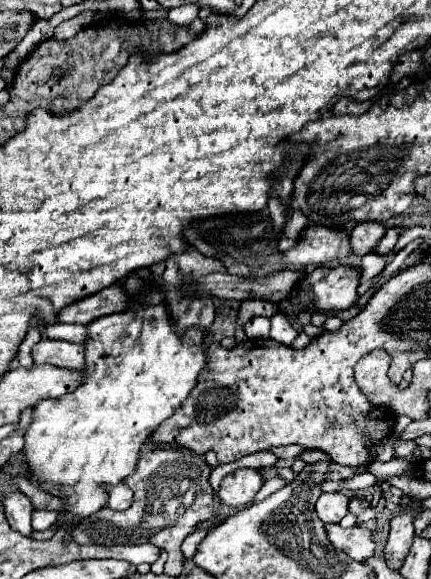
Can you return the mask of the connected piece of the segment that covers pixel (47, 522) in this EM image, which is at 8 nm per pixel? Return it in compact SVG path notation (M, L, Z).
M40 511L32 512L32 527L37 531L44 531L50 528L57 521L58 513L56 511Z

